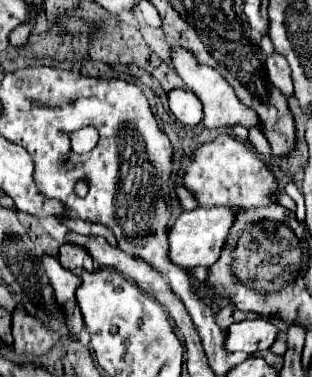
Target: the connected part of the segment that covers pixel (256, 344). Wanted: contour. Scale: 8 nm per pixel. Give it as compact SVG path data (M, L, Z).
M250 319L250 321L240 321L228 327L226 339L224 339L224 349L228 353L244 351L248 355L266 351L276 339L278 329L268 321L268 319Z

